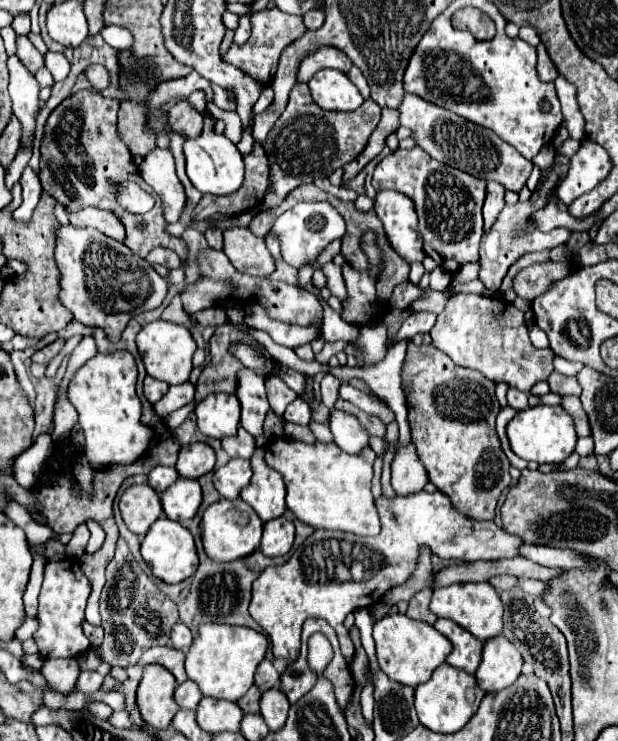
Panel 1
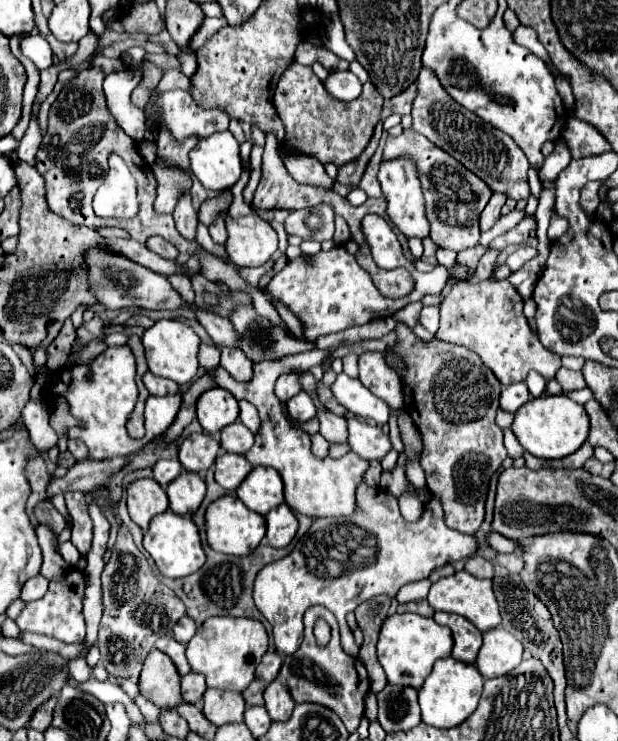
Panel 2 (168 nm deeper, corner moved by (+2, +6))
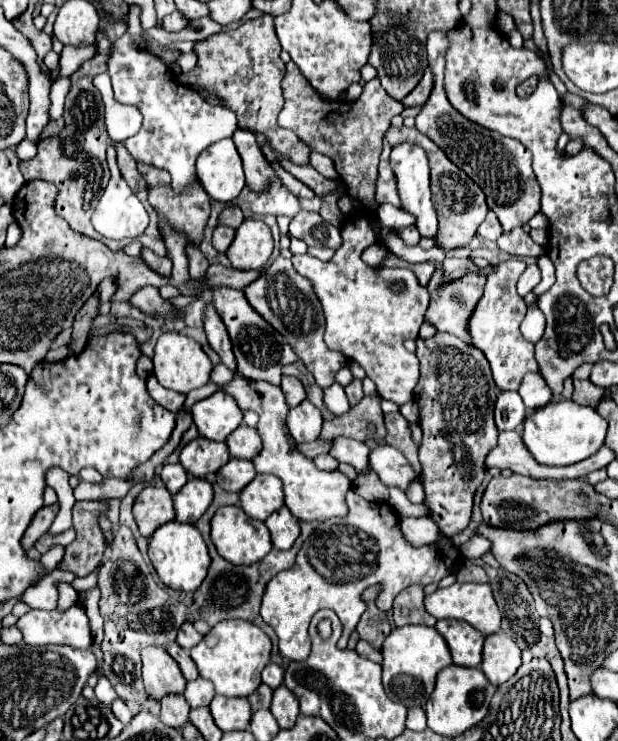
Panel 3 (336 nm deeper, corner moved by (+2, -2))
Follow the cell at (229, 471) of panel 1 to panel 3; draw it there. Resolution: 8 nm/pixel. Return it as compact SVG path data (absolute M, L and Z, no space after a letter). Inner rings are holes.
M231 458L223 468L219 468L217 484L227 492L241 492L255 478L255 474L257 472L251 460Z

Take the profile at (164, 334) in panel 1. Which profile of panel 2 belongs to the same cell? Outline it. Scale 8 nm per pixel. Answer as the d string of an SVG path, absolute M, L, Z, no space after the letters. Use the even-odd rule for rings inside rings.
M157 320L143 334L143 346L145 346L145 356L147 356L149 370L157 376L163 376L163 378L169 378L169 380L177 382L179 386L189 384L197 376L199 344L201 344L199 336L187 324L183 324L179 320Z

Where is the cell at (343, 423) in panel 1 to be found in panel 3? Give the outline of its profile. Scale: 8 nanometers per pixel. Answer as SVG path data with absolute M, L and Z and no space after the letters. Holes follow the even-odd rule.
M377 444L375 448L371 448L369 466L377 472L383 484L399 486L401 490L405 490L409 482L415 478L415 472L407 458L389 444Z

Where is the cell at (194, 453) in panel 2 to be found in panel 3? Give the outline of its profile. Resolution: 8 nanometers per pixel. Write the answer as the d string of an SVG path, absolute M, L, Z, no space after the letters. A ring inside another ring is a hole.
M195 438L181 450L181 466L195 478L215 474L229 458L225 442L213 442L207 438Z

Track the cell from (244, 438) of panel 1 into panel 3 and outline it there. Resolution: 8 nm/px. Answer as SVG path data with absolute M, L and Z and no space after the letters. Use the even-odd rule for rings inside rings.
M241 424L237 430L233 430L227 436L227 448L229 448L229 454L233 458L251 460L261 450L261 438L259 438L255 428L249 428L249 426Z

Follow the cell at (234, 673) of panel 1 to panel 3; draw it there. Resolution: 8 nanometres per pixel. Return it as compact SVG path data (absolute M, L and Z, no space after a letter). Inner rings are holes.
M225 620L215 624L203 640L191 650L199 674L215 684L221 696L249 696L261 684L261 670L271 660L271 640L255 624L245 620Z

